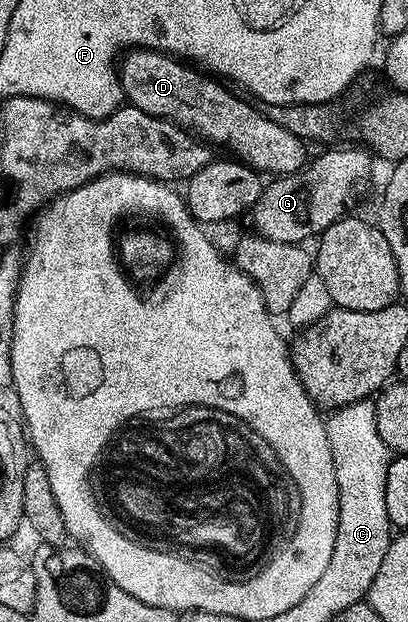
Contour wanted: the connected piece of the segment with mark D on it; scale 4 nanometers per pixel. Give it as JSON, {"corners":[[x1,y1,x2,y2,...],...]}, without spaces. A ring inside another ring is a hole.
{"corners":[[145,49,131,50,120,63,120,82,125,98,144,113,177,123,215,148,227,147,231,151,227,152,237,162,253,167,259,173,274,171,270,173,275,176,288,175,307,166,308,154,302,140,239,98,232,97,217,78,197,73,202,74,177,58]]}

